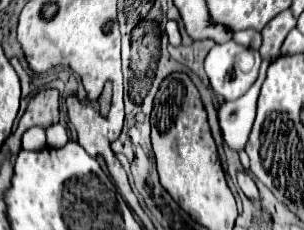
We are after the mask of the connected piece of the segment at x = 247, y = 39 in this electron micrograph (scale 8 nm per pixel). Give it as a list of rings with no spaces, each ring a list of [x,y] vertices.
[[[241,30],[241,32],[233,34],[233,40],[243,44],[243,46],[259,48],[261,46],[261,32],[259,30]]]

